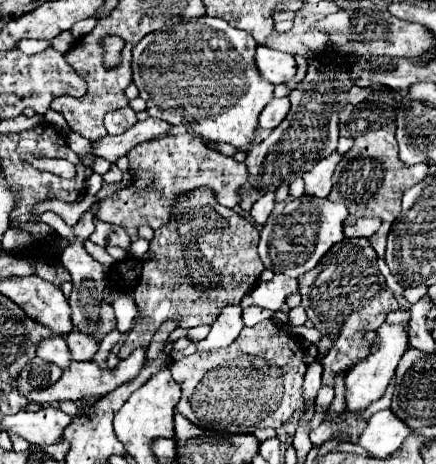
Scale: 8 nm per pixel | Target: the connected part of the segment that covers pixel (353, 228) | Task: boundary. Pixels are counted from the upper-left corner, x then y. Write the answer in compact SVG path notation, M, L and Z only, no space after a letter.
M349 215L349 219L345 219L343 233L345 233L345 237L371 237L371 235L377 233L379 227L381 227L379 217L355 217L355 215Z

